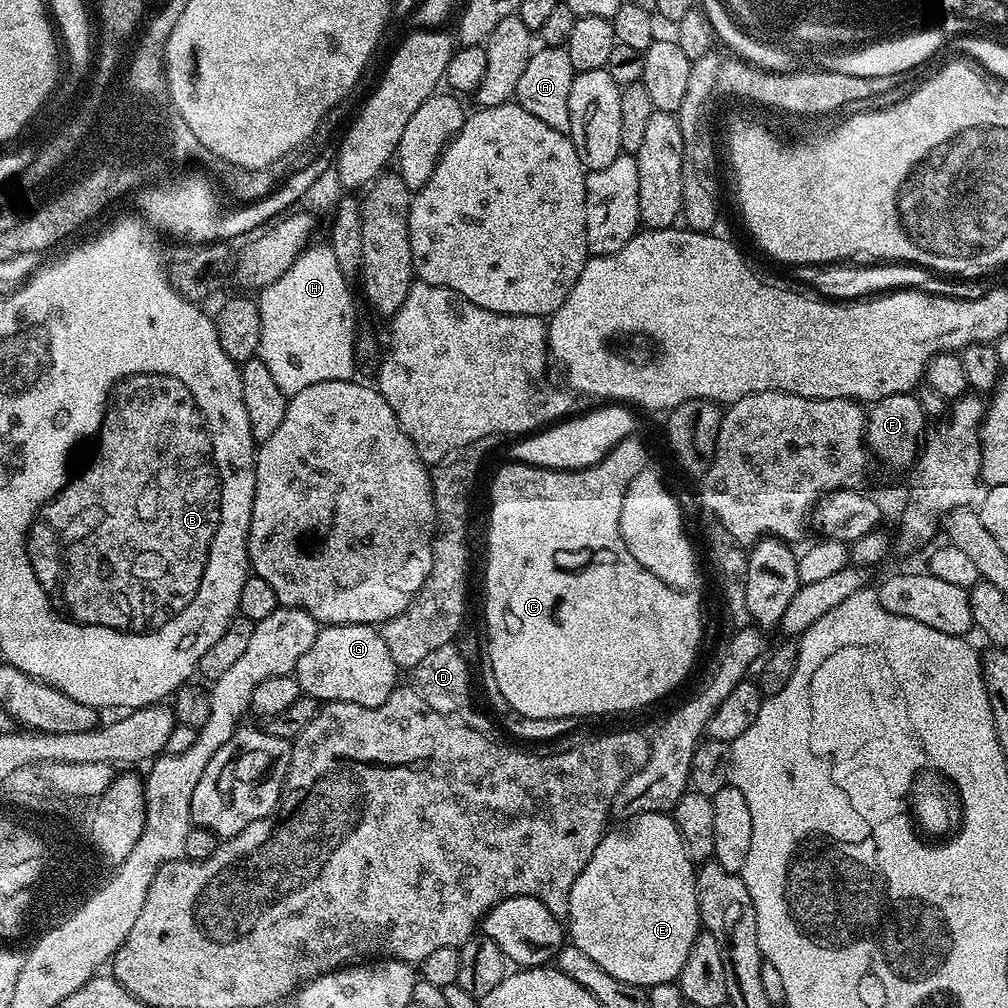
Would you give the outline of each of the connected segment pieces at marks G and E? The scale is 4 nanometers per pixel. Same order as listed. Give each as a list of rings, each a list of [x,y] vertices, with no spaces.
[[[330,624],[317,631],[310,650],[298,658],[294,673],[301,693],[315,700],[341,700],[358,706],[382,706],[398,686],[398,669],[375,624]]]
[[[643,812],[641,816],[633,816],[623,825],[621,832],[609,831],[598,842],[590,862],[586,862],[586,870],[578,874],[574,886],[570,890],[570,902],[566,917],[566,932],[571,943],[582,950],[582,954],[589,956],[606,974],[614,974],[622,982],[631,984],[643,984],[651,986],[662,982],[673,982],[679,977],[682,966],[686,962],[686,954],[690,954],[690,946],[694,946],[694,938],[702,930],[700,911],[698,910],[698,898],[696,897],[696,868],[692,859],[686,854],[686,846],[682,842],[682,834],[678,834],[678,826],[673,822],[671,815],[663,812]]]

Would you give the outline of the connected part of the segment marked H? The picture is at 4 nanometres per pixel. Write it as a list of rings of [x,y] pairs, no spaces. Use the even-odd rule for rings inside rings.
[[[326,242],[315,244],[304,249],[290,270],[258,292],[262,318],[258,357],[286,394],[306,390],[314,382],[350,380],[357,375],[354,343],[358,327],[348,290],[350,282],[342,274],[331,246]]]

